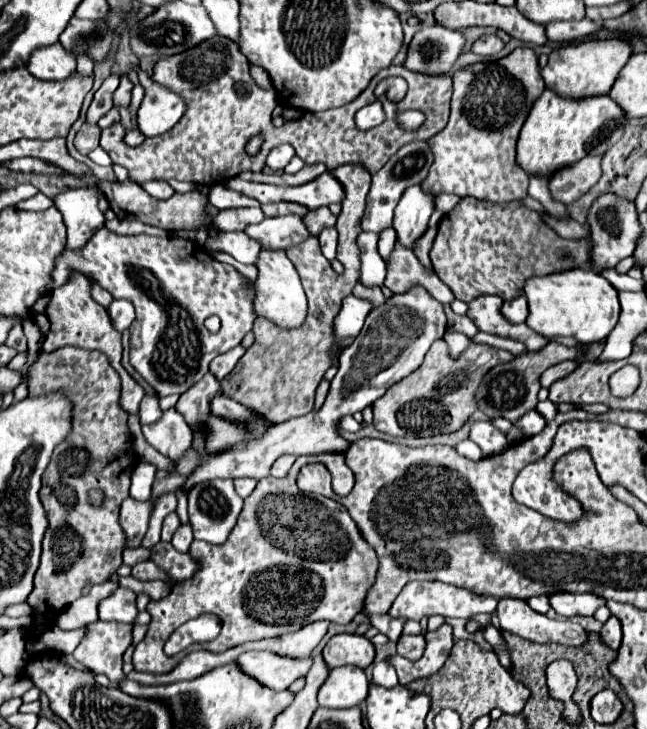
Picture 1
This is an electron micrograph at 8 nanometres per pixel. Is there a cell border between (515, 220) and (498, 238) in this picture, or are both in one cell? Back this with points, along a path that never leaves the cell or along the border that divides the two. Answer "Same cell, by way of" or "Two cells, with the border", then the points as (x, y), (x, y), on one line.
Same cell, by way of (505, 229)

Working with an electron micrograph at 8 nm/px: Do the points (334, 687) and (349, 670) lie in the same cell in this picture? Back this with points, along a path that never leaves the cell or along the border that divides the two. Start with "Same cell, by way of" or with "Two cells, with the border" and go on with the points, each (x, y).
Same cell, by way of (344, 680)

